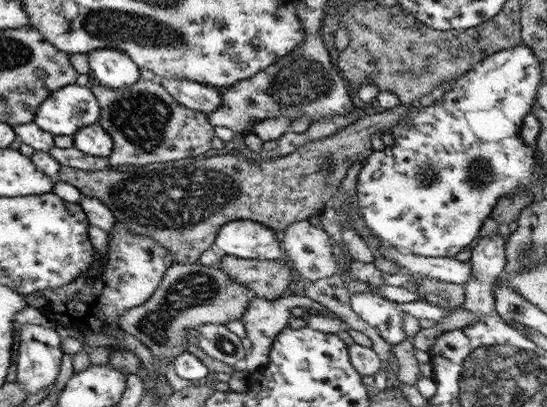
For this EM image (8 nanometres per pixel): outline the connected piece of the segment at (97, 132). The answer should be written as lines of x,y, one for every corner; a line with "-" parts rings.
97,123
79,128
71,137
73,148
83,154
107,159
112,152
110,136

